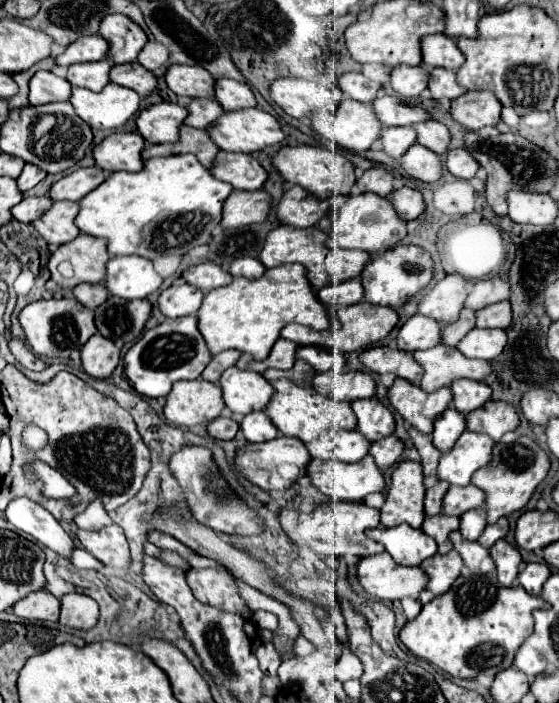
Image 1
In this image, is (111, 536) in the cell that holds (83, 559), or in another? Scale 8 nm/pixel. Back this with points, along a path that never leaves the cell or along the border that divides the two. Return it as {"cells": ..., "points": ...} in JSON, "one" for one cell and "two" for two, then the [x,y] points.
{"cells":"two","points":[[79,545],[105,564],[107,569]]}

